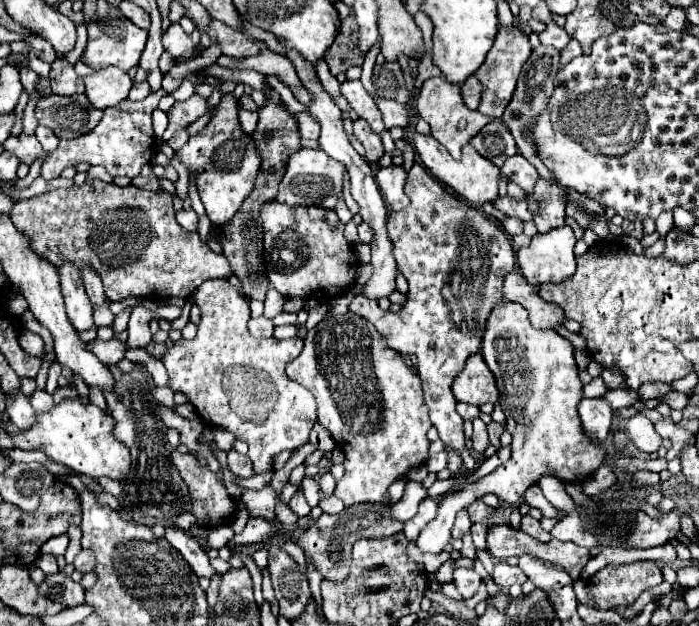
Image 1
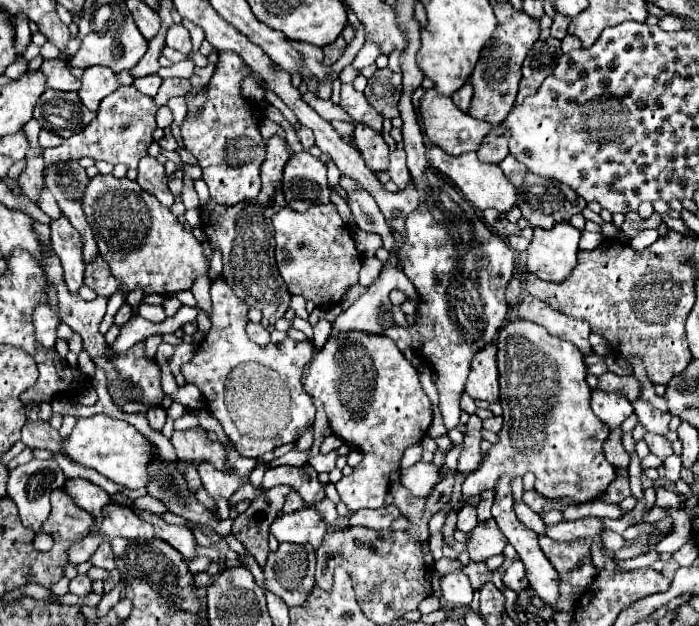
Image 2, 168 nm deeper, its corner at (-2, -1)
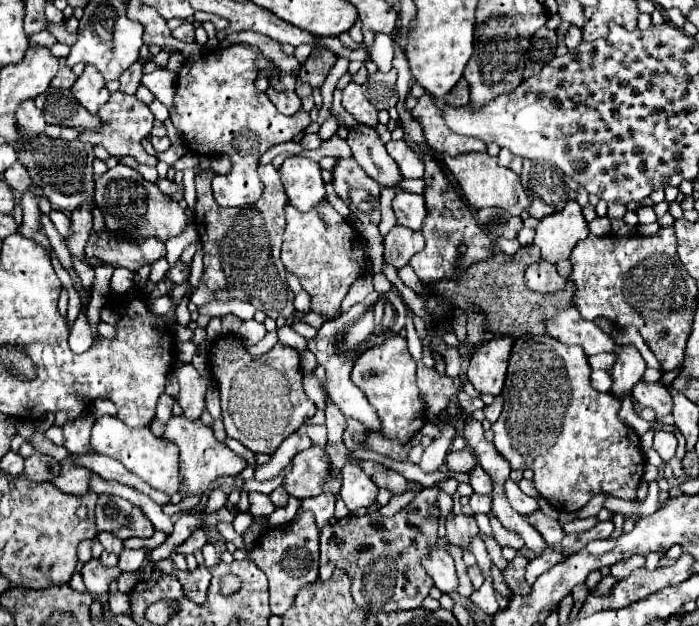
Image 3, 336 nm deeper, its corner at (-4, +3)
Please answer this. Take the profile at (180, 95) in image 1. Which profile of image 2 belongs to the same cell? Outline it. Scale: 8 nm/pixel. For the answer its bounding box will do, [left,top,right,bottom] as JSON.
[43,86,157,168]

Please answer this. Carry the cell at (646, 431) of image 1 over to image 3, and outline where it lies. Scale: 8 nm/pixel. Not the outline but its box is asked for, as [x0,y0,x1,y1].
[653,432,677,458]

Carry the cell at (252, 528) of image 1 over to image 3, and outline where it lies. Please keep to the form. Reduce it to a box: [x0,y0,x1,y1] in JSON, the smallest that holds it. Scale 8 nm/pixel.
[301,494,337,528]

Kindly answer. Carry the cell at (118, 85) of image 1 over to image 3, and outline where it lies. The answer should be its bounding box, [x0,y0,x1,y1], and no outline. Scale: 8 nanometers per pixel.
[71,66,109,114]

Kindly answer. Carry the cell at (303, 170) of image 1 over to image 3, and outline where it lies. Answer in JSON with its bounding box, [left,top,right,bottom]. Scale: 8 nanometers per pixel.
[279,158,325,212]

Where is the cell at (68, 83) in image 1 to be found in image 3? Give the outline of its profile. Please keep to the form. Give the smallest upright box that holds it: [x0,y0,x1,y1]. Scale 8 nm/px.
[51,58,77,90]

